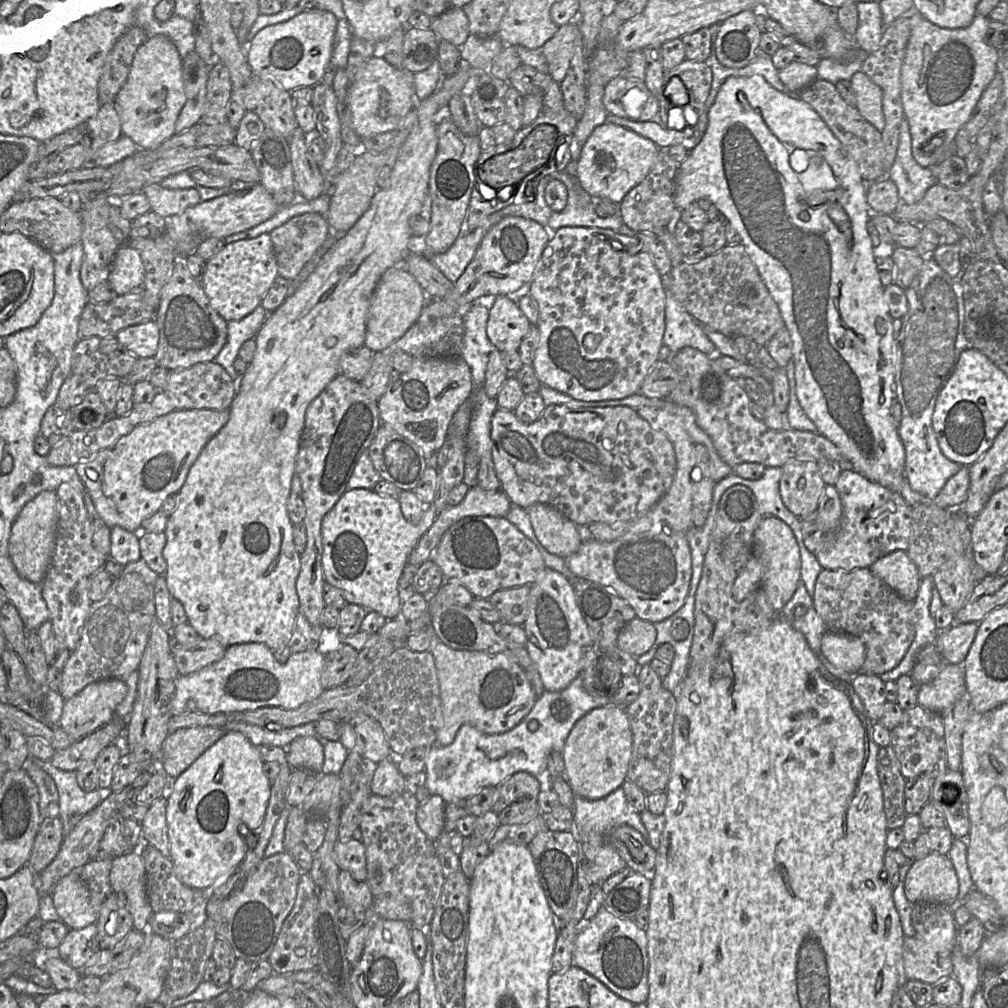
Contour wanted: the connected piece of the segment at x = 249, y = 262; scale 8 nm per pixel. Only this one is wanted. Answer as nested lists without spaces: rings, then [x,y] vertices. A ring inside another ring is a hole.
[[[263,233],[252,239],[225,244],[217,255],[206,261],[201,284],[212,308],[229,322],[241,320],[259,306],[277,276],[271,237],[269,233]]]

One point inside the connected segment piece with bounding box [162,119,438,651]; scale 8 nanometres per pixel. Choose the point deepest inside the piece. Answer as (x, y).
(231, 560)

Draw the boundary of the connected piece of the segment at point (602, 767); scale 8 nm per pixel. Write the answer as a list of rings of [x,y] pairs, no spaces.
[[[610,704],[582,717],[569,733],[562,751],[565,778],[575,796],[587,800],[606,797],[626,781],[632,754],[632,731],[625,707]]]

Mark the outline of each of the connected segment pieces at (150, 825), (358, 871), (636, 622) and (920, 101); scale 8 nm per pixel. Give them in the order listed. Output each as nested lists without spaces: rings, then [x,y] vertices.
[[[158,798],[141,822],[142,840],[154,846],[164,857],[170,857],[168,830],[166,823],[167,799]]]
[[[354,838],[346,842],[338,840],[334,847],[334,860],[340,870],[348,871],[355,880],[366,880],[366,855],[363,842]]]
[[[636,617],[621,630],[617,645],[630,655],[640,657],[651,649],[656,637],[654,624]]]
[[[915,11],[911,13],[912,29],[901,70],[901,100],[911,133],[912,155],[921,167],[931,170],[954,155],[959,129],[968,122],[983,91],[997,73],[998,50],[986,41],[989,17],[976,15],[966,28],[947,29],[932,24]]]

